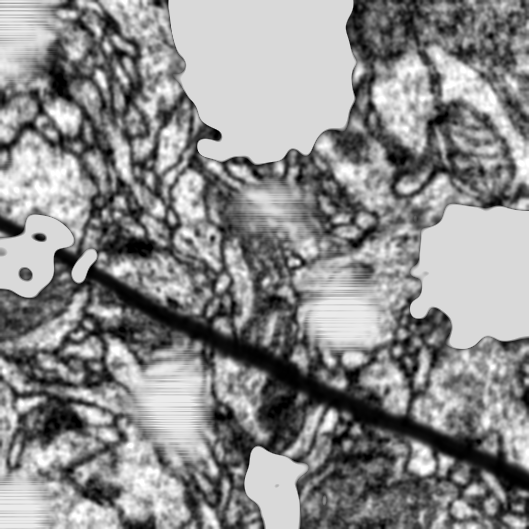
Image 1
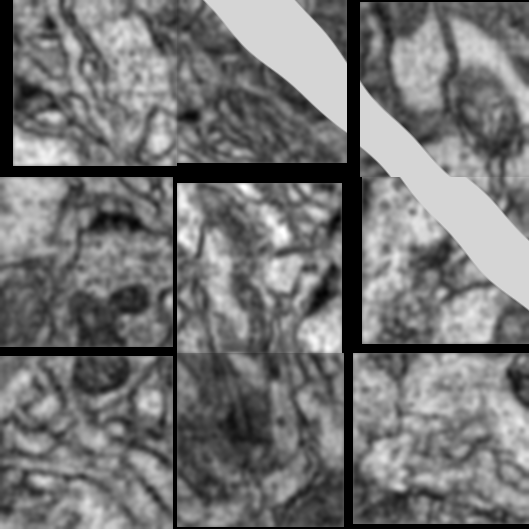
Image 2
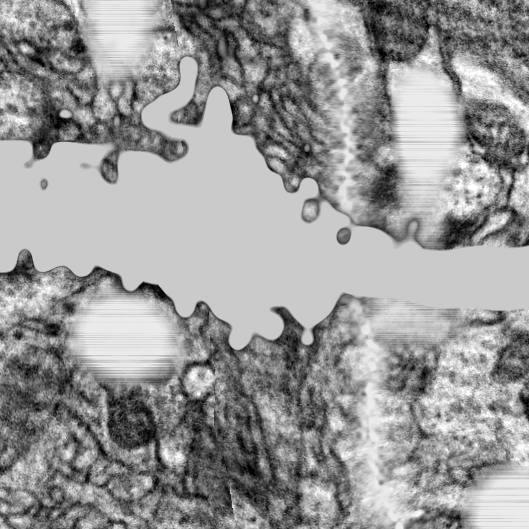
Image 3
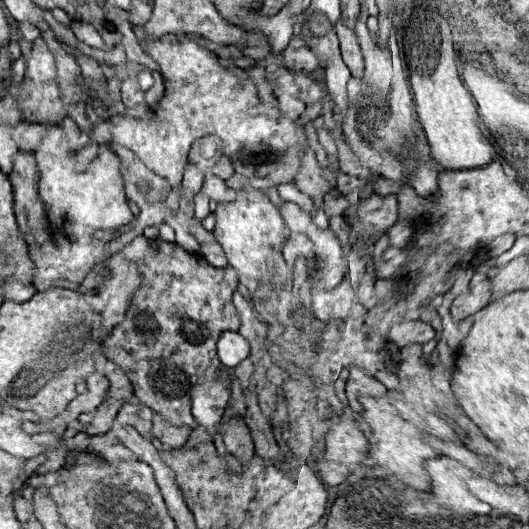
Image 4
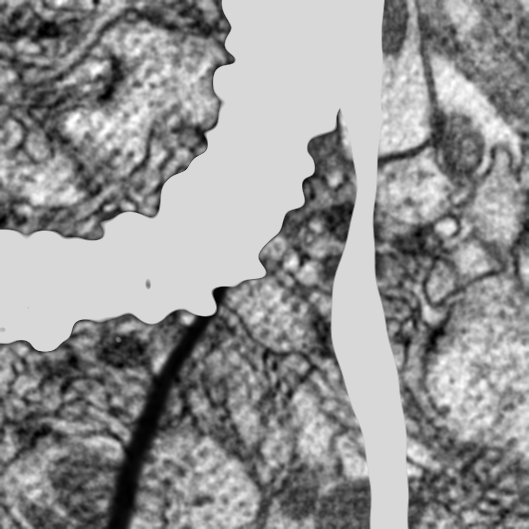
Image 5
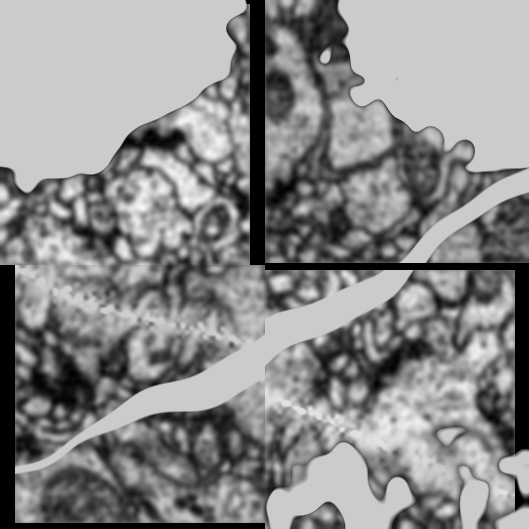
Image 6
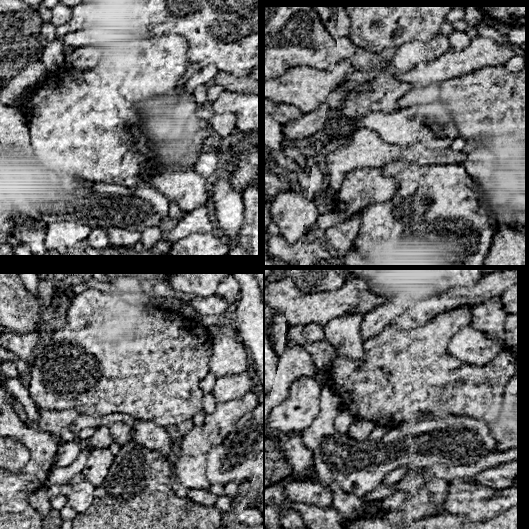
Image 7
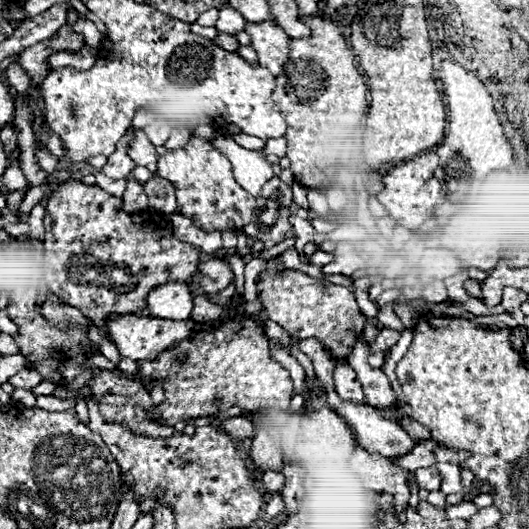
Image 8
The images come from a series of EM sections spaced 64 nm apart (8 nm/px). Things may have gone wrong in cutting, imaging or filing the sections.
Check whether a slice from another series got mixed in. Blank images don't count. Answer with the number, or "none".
7

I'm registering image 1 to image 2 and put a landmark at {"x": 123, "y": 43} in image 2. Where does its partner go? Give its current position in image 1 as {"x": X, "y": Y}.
{"x": 150, "y": 34}

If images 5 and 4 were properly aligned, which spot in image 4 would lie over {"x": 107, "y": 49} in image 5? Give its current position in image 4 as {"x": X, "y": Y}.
{"x": 158, "y": 62}

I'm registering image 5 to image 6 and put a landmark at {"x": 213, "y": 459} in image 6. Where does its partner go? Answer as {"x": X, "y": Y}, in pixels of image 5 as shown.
{"x": 173, "y": 412}

